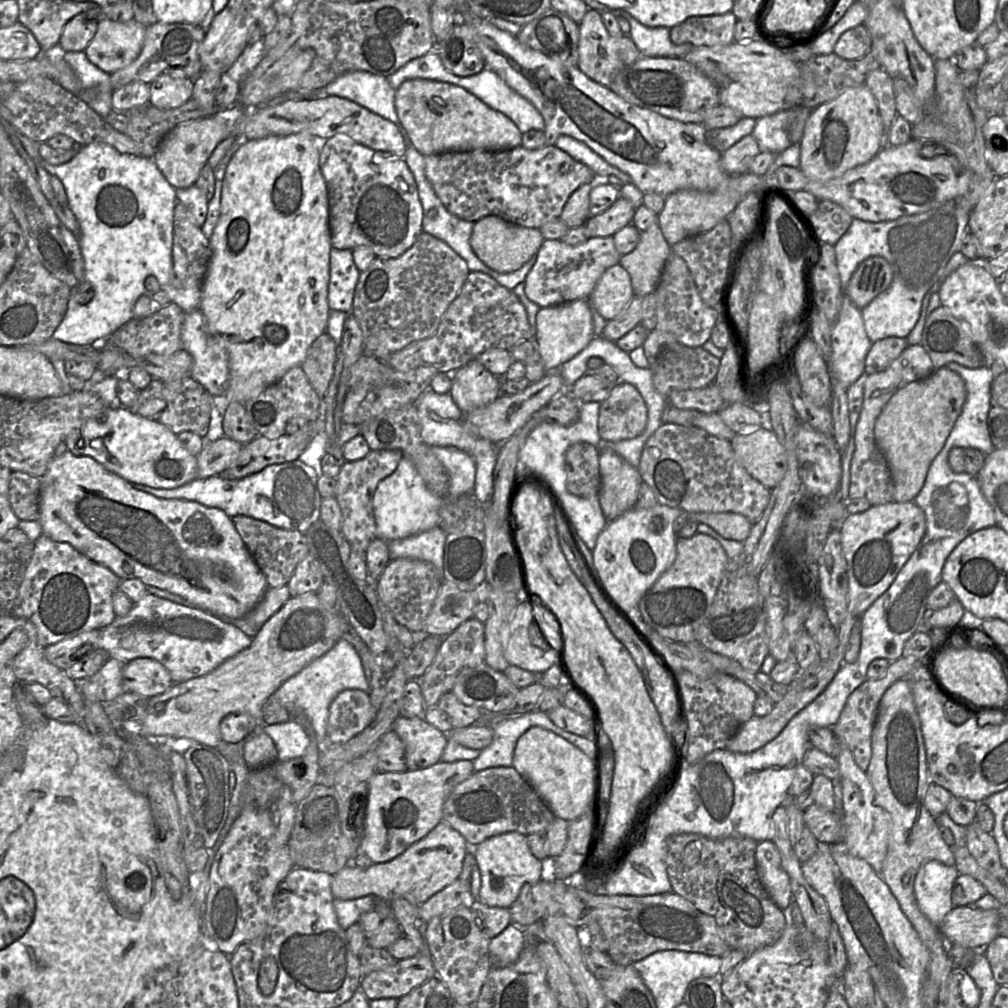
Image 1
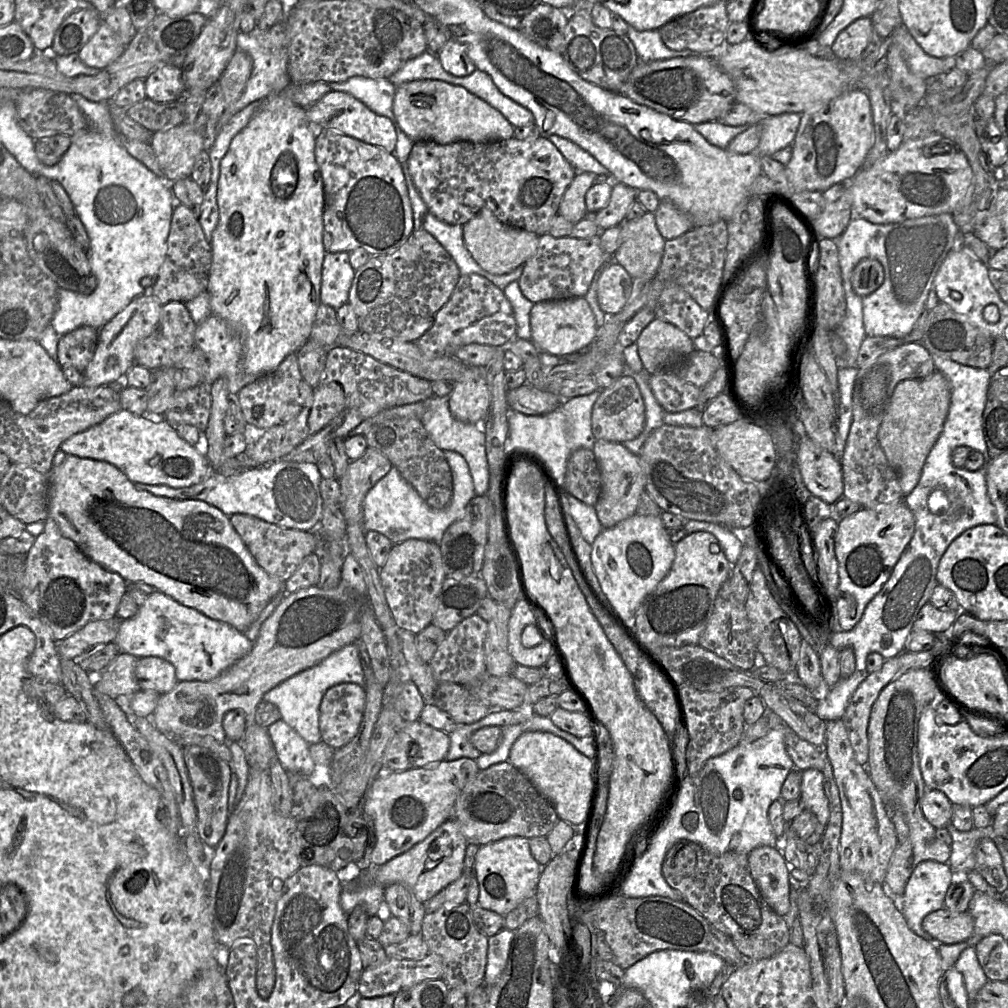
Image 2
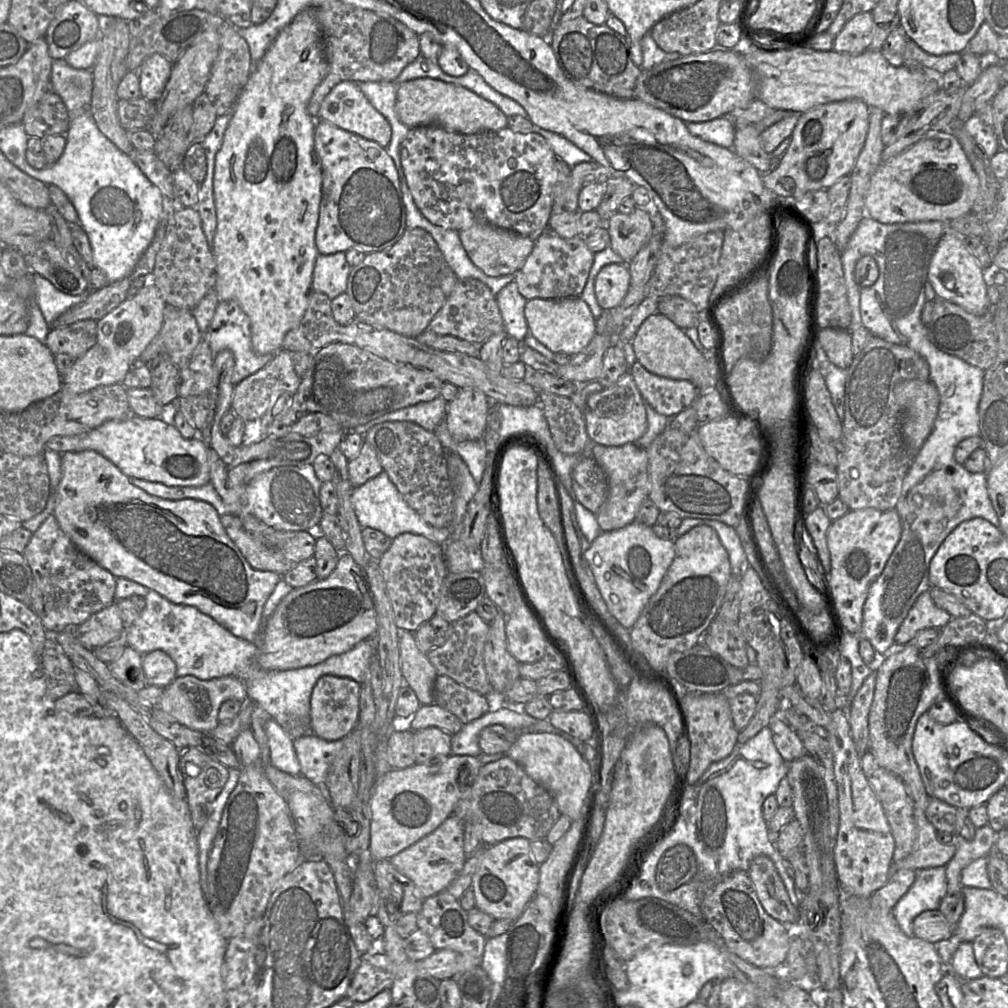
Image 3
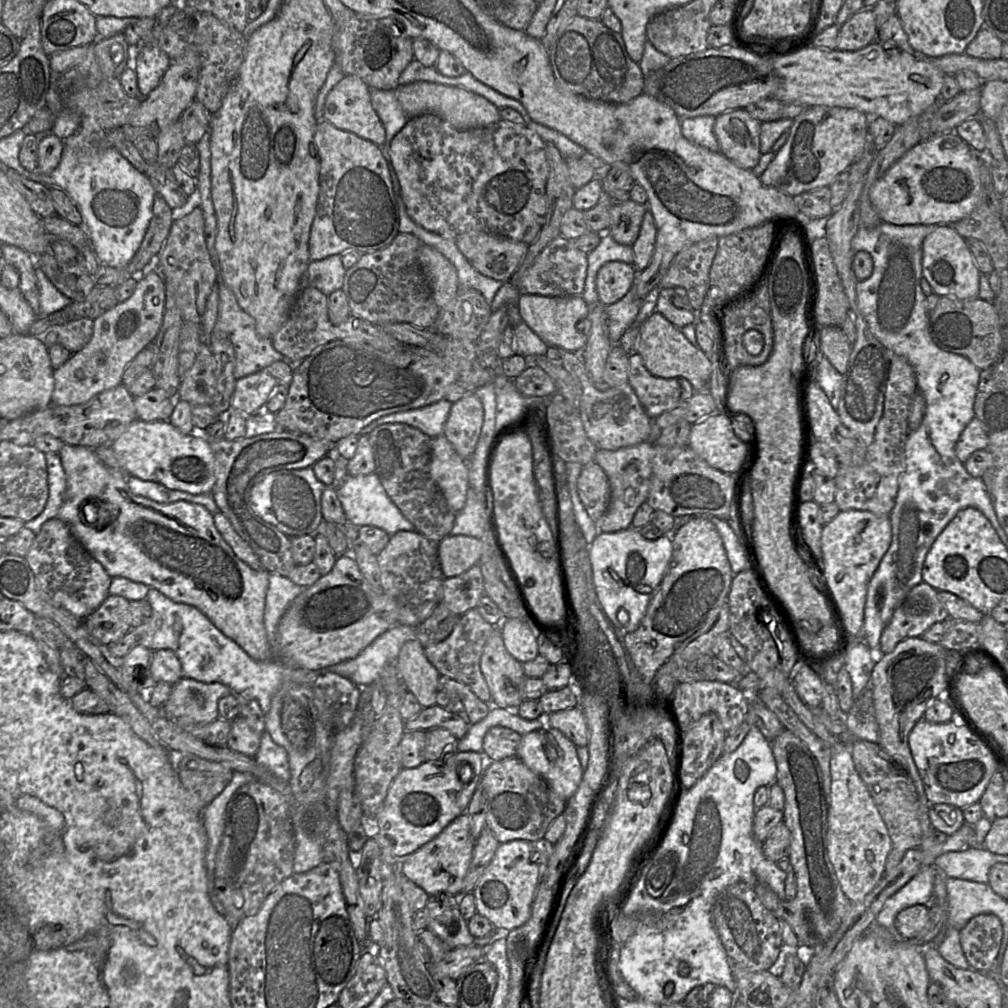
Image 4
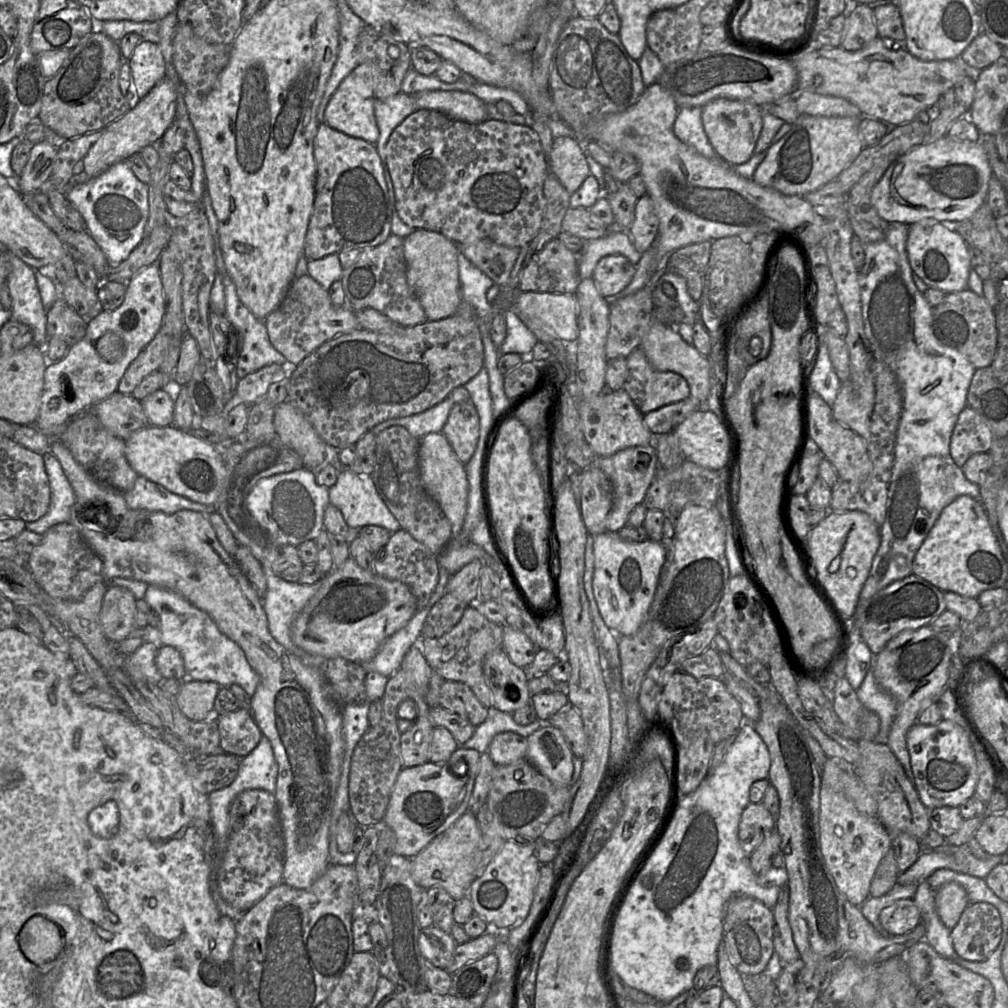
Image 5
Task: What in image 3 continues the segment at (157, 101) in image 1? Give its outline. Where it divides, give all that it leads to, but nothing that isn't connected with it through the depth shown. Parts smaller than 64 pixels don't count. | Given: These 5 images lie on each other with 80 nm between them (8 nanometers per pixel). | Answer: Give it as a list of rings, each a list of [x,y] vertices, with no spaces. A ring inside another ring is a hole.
[[[160,54],[147,57],[138,69],[142,98],[155,102],[158,100],[170,77],[173,63]]]

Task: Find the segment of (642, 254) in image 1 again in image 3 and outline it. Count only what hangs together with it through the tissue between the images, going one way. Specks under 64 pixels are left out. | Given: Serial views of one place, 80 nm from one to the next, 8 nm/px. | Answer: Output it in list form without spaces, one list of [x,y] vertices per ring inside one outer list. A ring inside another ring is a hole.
[[[637,206],[630,214],[616,212],[606,222],[611,248],[629,263],[654,233],[654,209]]]

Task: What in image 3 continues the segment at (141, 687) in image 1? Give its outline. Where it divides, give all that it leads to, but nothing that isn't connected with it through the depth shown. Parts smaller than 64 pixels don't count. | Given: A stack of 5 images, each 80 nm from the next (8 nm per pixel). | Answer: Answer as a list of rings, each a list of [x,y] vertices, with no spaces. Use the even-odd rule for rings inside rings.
[[[160,650],[144,654],[142,668],[147,686],[165,689],[177,678],[175,662],[168,654]]]

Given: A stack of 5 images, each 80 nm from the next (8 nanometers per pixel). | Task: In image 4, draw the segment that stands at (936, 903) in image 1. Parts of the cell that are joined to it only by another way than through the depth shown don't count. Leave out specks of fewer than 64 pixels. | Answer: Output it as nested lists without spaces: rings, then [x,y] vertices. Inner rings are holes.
[[[923,866],[909,882],[907,882],[900,890],[898,890],[895,894],[893,894],[885,901],[881,911],[876,917],[875,922],[878,925],[884,927],[896,940],[904,941],[909,939],[899,934],[895,927],[895,918],[901,910],[909,906],[926,905],[932,895],[934,880],[937,872],[942,871],[938,870],[935,866]]]

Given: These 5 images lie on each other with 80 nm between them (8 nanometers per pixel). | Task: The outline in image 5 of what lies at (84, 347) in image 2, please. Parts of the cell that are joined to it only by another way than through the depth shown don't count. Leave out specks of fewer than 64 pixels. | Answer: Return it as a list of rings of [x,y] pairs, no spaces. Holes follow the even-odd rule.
[[[59,296],[47,311],[47,336],[59,338],[71,346],[85,336],[88,322]]]

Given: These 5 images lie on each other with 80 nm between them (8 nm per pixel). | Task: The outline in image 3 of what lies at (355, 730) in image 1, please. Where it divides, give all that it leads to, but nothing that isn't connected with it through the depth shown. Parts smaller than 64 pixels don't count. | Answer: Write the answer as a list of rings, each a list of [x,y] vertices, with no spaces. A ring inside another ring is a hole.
[[[325,675],[315,684],[311,695],[310,727],[317,737],[336,741],[345,738],[357,726],[361,684],[346,677]]]

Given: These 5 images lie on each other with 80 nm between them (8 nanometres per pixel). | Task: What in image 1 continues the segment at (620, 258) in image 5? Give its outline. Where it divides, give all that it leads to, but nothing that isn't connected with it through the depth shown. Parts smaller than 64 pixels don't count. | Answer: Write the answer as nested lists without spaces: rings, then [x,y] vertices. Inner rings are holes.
[[[619,263],[603,272],[590,294],[596,310],[606,321],[617,317],[633,296],[631,278]]]

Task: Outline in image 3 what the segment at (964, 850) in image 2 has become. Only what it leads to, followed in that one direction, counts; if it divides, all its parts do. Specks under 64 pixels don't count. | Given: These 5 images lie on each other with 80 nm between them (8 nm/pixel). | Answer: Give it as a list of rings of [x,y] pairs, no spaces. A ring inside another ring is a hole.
[[[987,823],[976,828],[973,839],[966,840],[957,833],[952,834],[952,843],[956,846],[953,857],[945,866],[947,893],[952,894],[960,891],[962,885],[960,881],[962,870],[974,860],[987,856],[994,850],[996,833]]]

